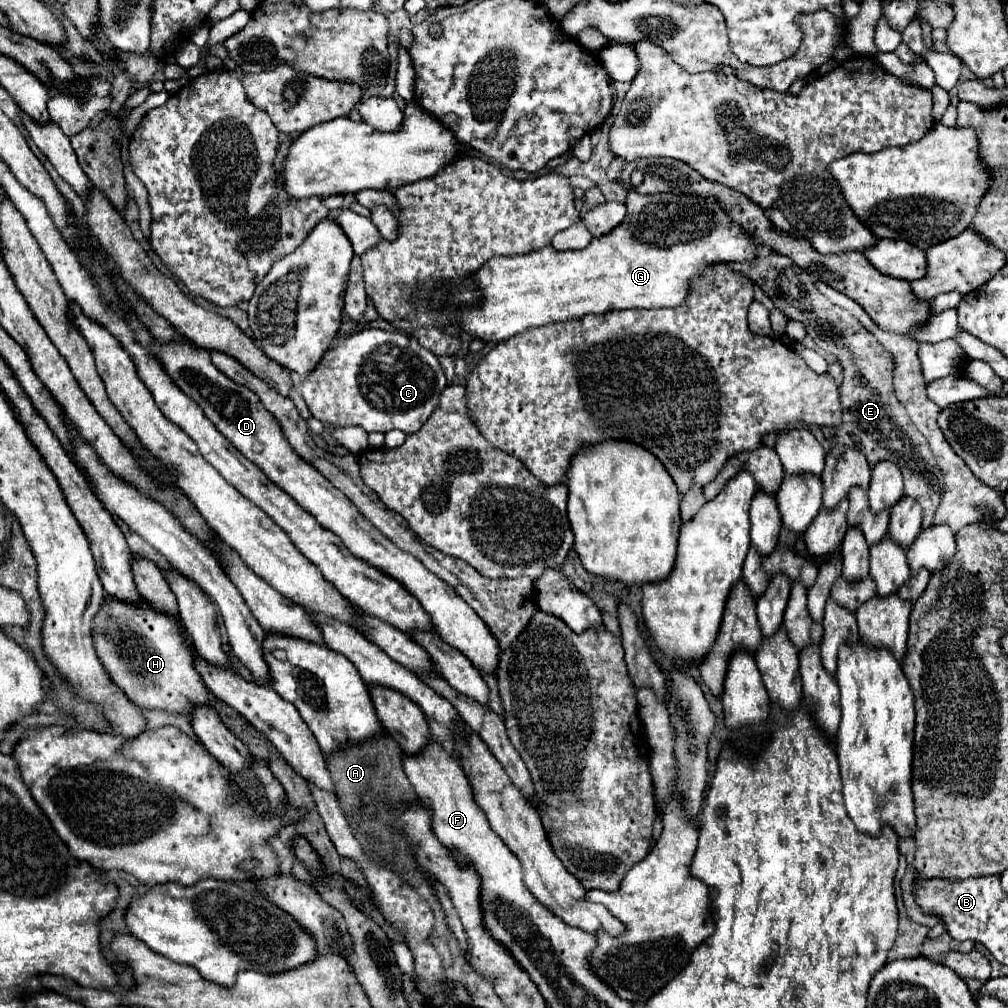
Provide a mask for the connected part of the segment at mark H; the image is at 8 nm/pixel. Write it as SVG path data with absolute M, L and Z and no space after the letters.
M104 594L102 606L92 618L90 628L94 650L104 670L130 702L144 710L162 710L168 716L184 716L188 722L192 722L196 708L206 706L214 710L220 720L234 732L234 736L238 736L244 744L268 748L268 738L260 730L246 726L242 716L220 714L220 706L214 702L214 694L208 690L194 666L196 654L194 646L190 644L190 636L178 624L180 622L174 616L170 618L168 612L156 610L144 598L140 602L124 602L116 596Z

